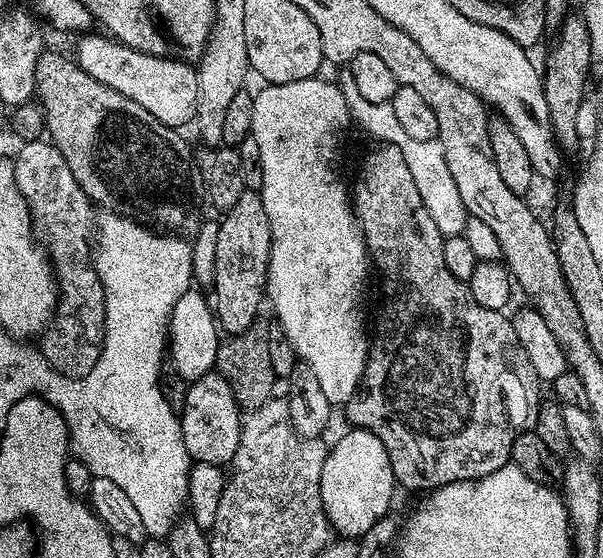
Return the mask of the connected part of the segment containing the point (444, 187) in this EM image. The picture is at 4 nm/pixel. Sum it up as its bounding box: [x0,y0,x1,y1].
[339,70,467,237]

